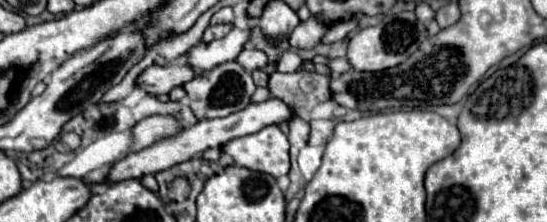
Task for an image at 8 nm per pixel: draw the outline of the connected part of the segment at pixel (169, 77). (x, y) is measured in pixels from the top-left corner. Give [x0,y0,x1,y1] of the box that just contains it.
[138,65,198,95]

